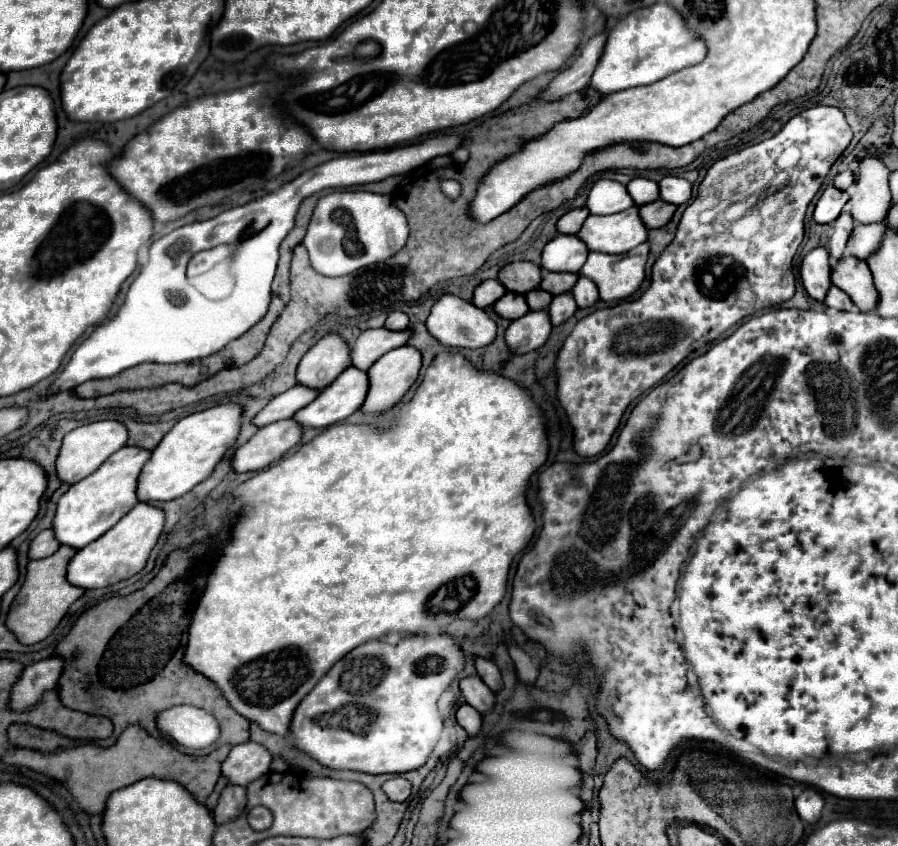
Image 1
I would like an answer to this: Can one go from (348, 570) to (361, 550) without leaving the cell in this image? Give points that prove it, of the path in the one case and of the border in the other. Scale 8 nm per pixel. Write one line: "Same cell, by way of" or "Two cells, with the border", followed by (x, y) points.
Same cell, by way of (356, 560)

